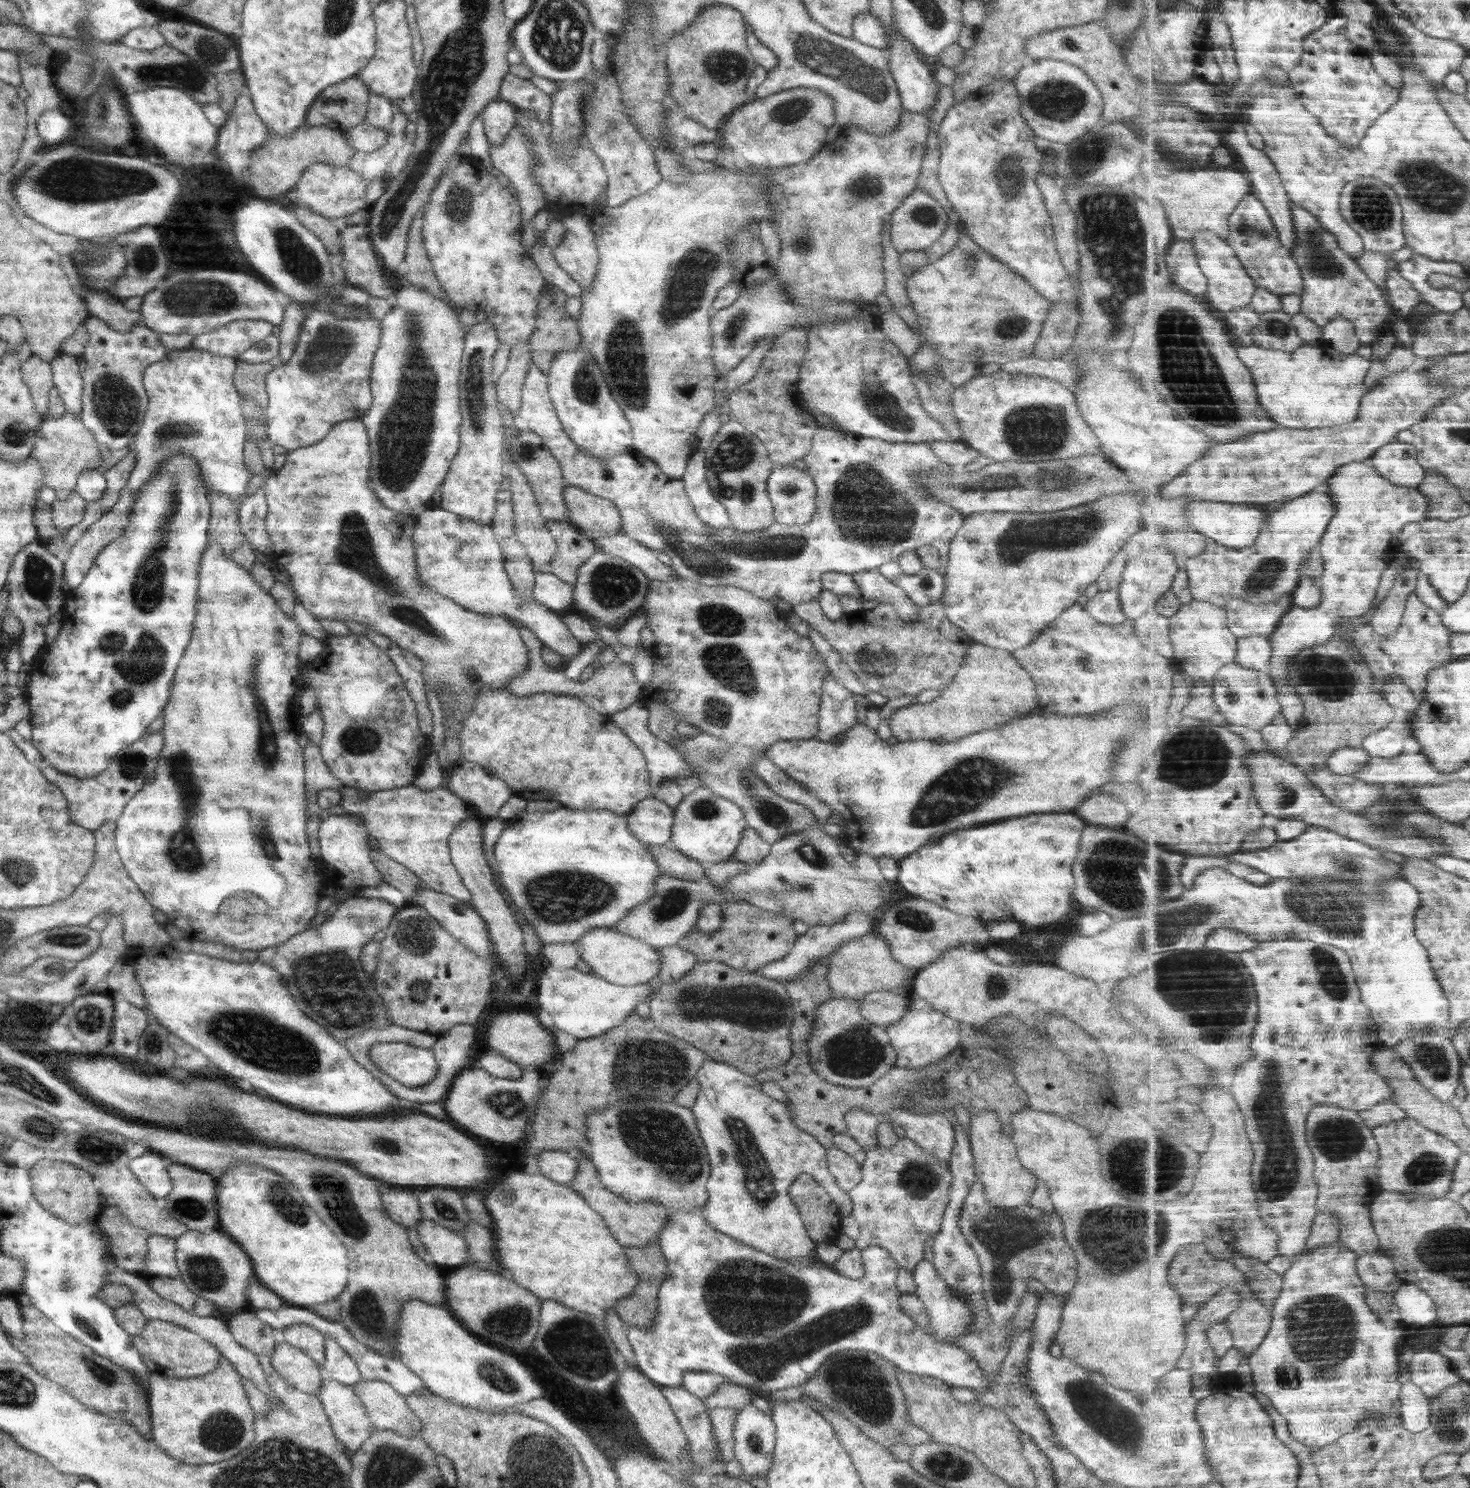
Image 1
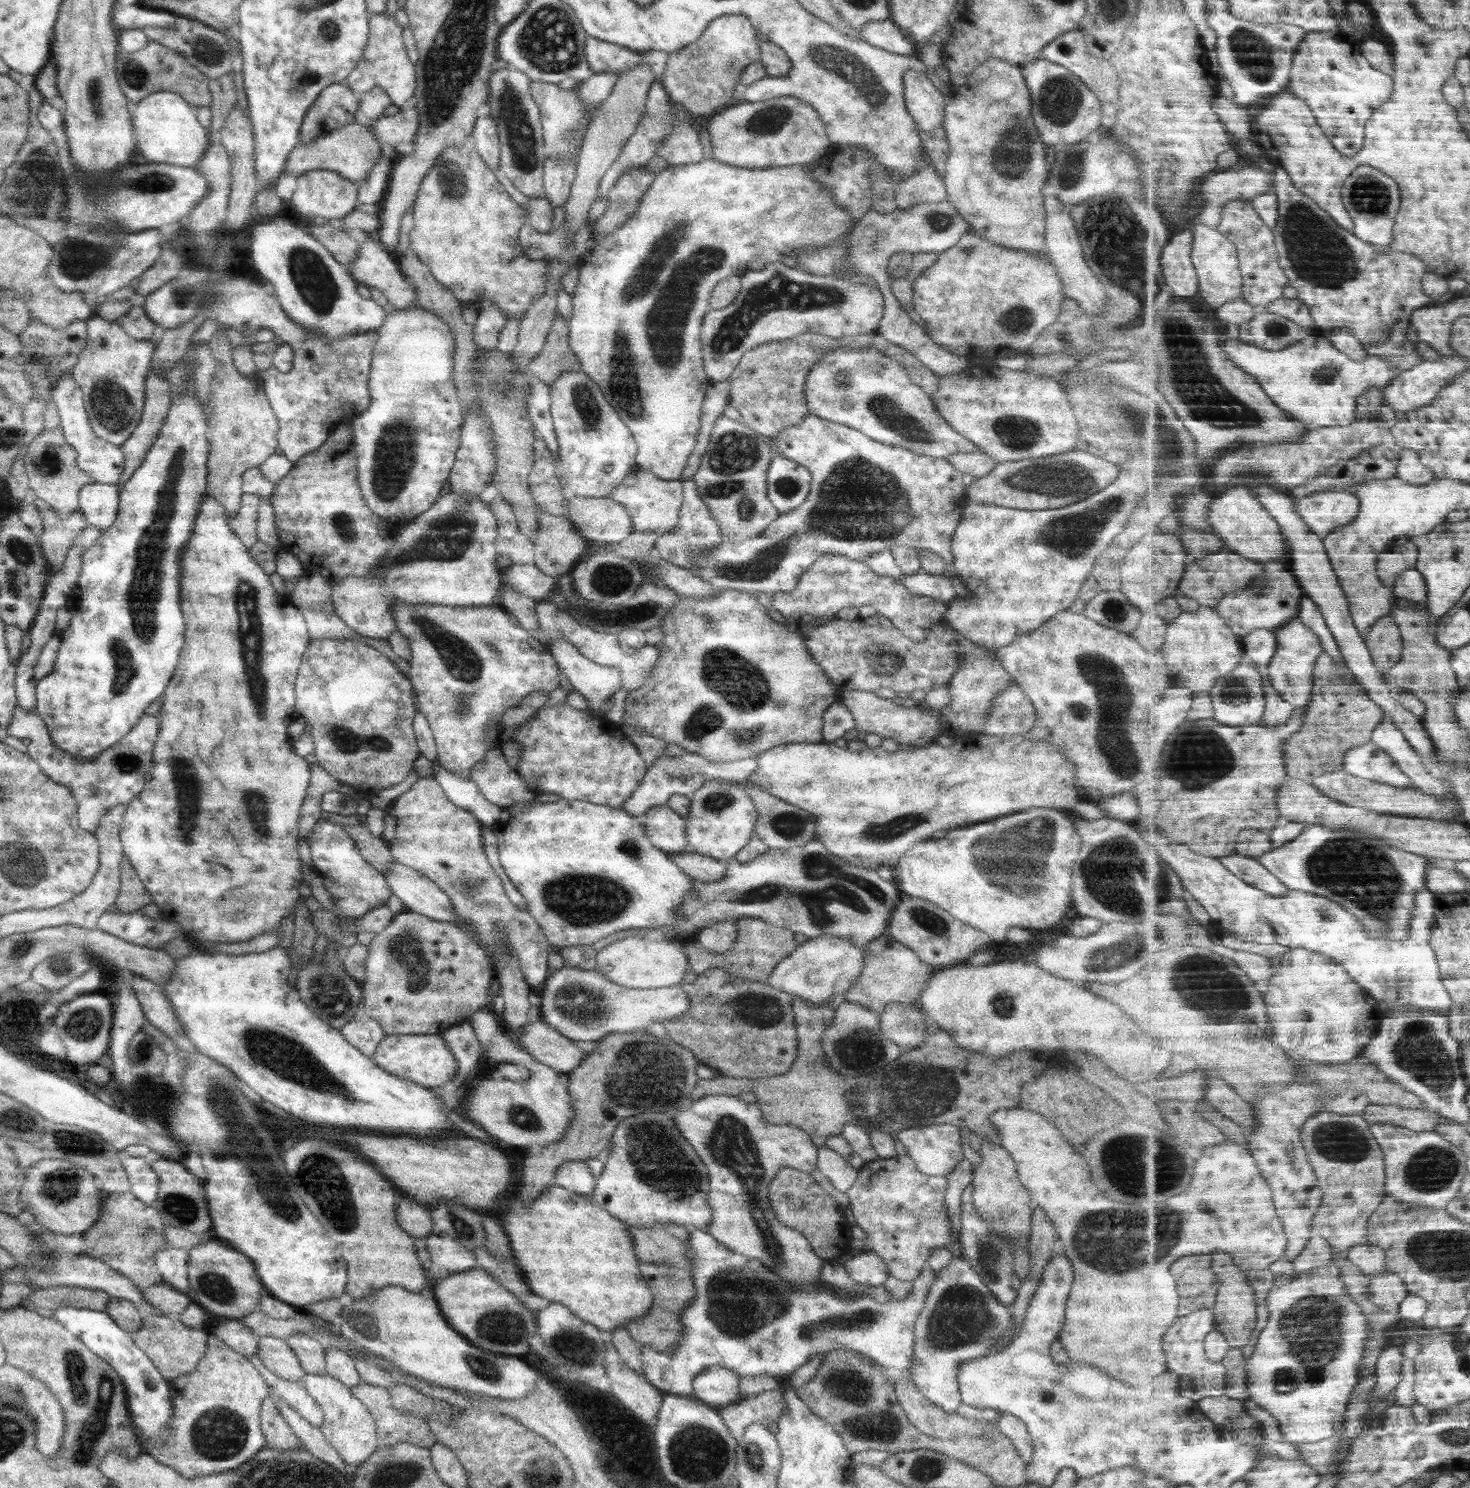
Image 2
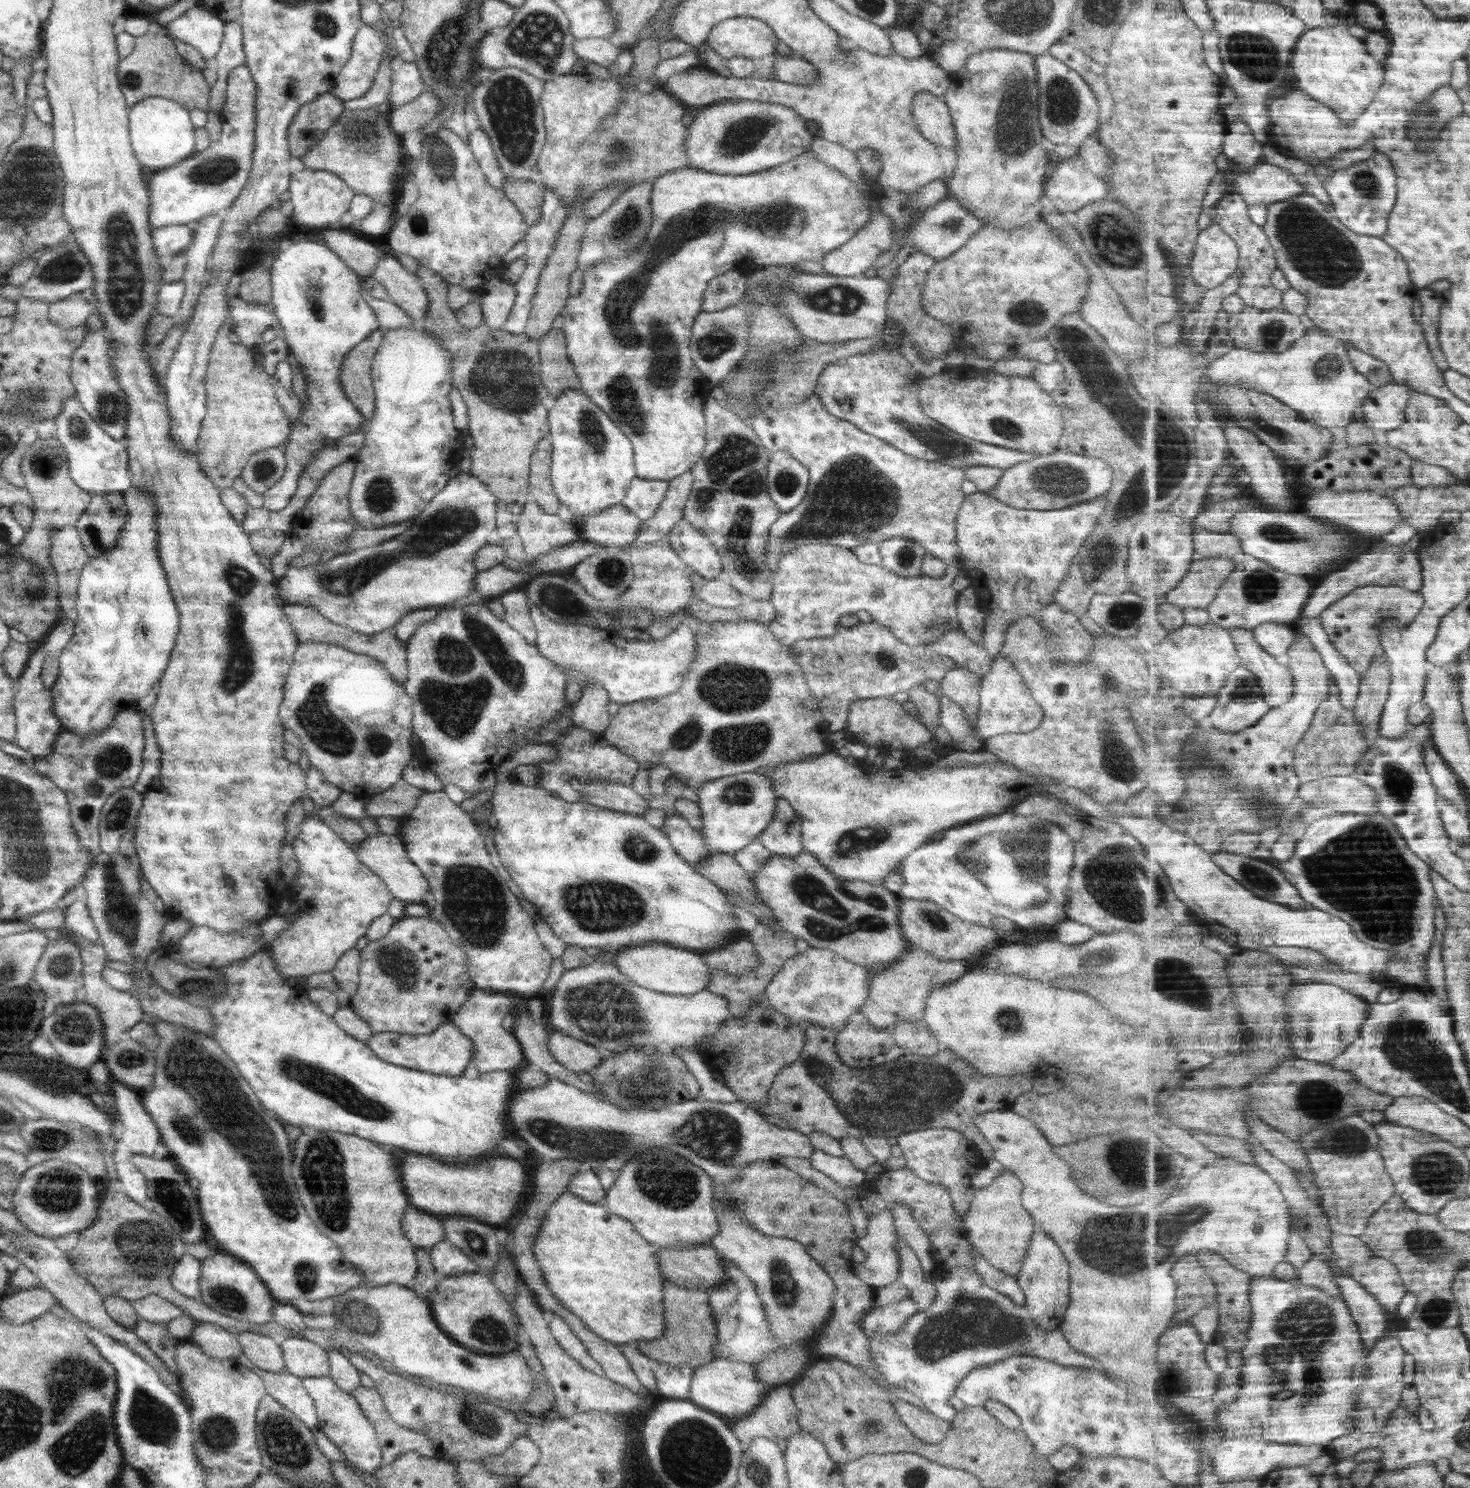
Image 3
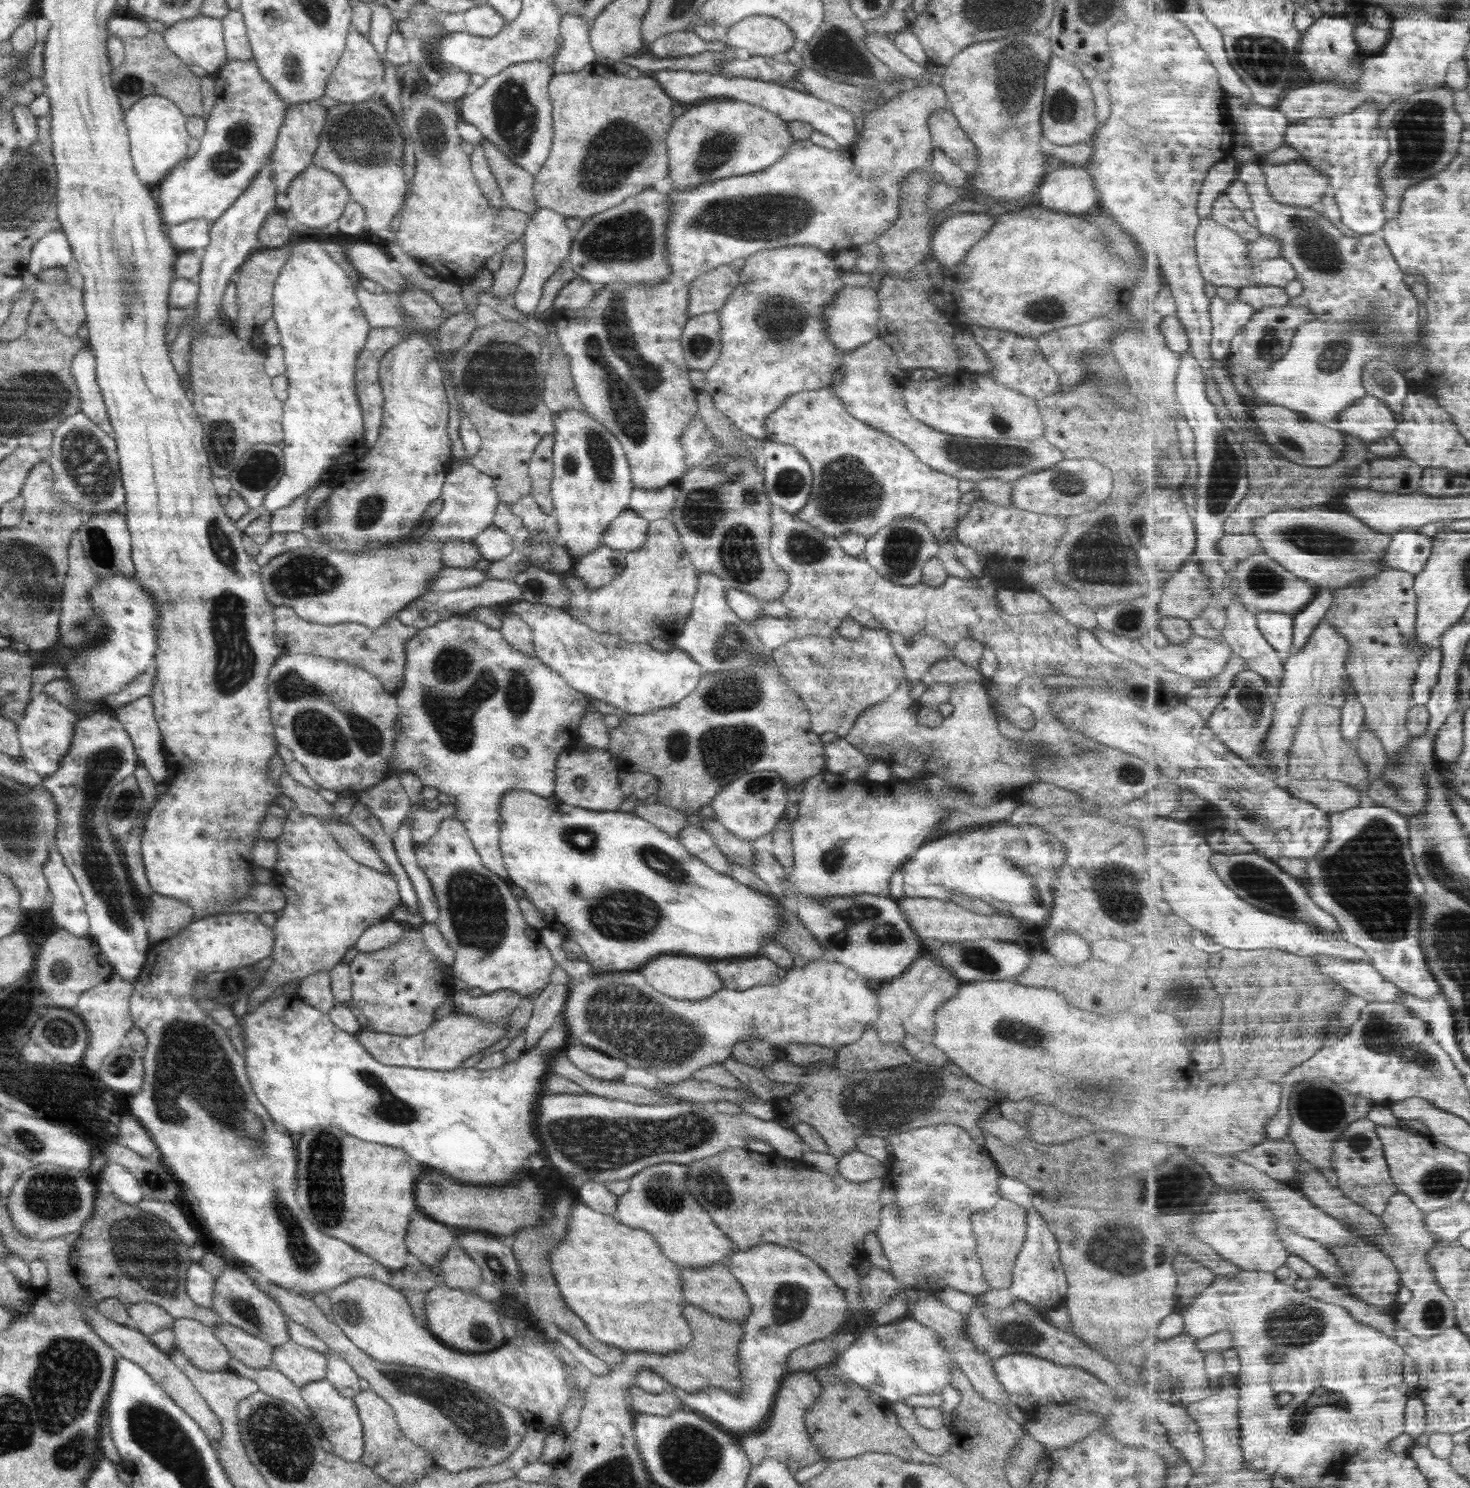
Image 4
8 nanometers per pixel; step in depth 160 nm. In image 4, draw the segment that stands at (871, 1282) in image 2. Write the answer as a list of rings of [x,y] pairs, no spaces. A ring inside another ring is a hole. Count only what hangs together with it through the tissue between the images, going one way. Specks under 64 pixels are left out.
[[[954,1124],[914,1128],[888,1136],[886,1140],[891,1157],[888,1174],[895,1188],[895,1200],[883,1205],[875,1233],[888,1259],[891,1276],[899,1284],[904,1282],[922,1290],[940,1291],[946,1287],[972,1295],[991,1290],[977,1255],[977,1244],[970,1230],[970,1216],[978,1210],[992,1208],[1000,1198],[998,1179],[1002,1173],[996,1163],[962,1127]]]

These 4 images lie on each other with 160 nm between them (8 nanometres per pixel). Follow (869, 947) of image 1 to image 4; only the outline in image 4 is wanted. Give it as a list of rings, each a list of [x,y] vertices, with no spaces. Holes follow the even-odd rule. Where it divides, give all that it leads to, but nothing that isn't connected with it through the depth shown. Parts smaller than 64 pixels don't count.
[[[922,955],[902,974],[892,980],[882,982],[877,999],[880,1005],[880,1016],[872,1025],[884,1044],[901,1043],[904,1038],[914,1038],[926,1044],[934,1042],[936,1032],[936,1009],[949,998],[956,996],[961,982],[950,972],[949,968],[936,962],[928,955]]]

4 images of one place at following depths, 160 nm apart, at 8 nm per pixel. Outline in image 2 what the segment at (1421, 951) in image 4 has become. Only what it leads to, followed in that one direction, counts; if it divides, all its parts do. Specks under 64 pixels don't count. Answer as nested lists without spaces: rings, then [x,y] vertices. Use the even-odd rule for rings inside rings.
[[[1323,824],[1310,825],[1296,840],[1275,847],[1257,859],[1290,889],[1311,892],[1344,904],[1352,914],[1360,916],[1372,934],[1390,936],[1395,941],[1410,936],[1416,892],[1428,884],[1426,872],[1432,866],[1428,857],[1400,850],[1377,836]]]

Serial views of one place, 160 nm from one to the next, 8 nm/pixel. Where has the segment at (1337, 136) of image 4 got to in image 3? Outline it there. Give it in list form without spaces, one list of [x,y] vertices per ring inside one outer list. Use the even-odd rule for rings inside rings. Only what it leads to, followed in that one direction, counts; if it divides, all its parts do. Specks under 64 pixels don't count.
[[[1376,154],[1365,160],[1359,162],[1350,168],[1335,171],[1331,178],[1322,181],[1324,188],[1329,193],[1331,201],[1335,204],[1334,213],[1341,221],[1344,221],[1348,228],[1361,235],[1380,236],[1384,237],[1389,231],[1389,224],[1391,224],[1391,216],[1395,210],[1395,206],[1399,202],[1399,176],[1393,163],[1393,160],[1384,154]]]

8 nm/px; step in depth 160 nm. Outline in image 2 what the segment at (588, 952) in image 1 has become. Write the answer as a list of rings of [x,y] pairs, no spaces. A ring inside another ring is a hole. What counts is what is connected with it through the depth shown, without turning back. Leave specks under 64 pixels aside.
[[[660,928],[649,929],[642,937],[628,936],[610,943],[597,952],[595,959],[596,971],[601,972],[608,980],[628,988],[664,988],[684,984],[685,974],[690,972],[688,959],[685,957],[683,947],[668,942]]]

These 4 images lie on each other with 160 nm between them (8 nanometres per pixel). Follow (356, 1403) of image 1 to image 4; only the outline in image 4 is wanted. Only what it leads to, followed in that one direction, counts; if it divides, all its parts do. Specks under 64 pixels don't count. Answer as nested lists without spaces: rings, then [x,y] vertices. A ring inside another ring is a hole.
[[[328,1379],[305,1384],[301,1388],[301,1395],[309,1406],[311,1416],[316,1418],[323,1436],[332,1444],[333,1453],[348,1462],[361,1462],[365,1452],[364,1431],[353,1398],[342,1396]]]

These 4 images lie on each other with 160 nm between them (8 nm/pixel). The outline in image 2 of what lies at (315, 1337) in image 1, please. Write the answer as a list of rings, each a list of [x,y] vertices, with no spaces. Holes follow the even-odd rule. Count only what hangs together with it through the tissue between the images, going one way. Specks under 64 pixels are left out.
[[[294,1333],[286,1340],[294,1351],[302,1368],[308,1374],[326,1375],[325,1350],[319,1340],[306,1336],[304,1333]]]

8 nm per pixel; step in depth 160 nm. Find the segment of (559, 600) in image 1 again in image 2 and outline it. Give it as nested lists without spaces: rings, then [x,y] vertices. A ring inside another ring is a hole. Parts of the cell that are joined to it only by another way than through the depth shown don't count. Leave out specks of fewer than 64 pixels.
[[[514,564],[500,572],[502,584],[512,587],[518,594],[532,598],[534,601],[547,601],[558,587],[556,577],[542,574],[536,566]]]

